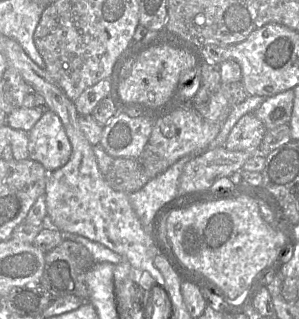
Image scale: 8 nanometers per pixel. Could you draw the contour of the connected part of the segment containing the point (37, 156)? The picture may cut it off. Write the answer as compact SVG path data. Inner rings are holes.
M53 111L44 112L28 131L28 158L52 172L68 162L71 152L71 143L59 116Z

